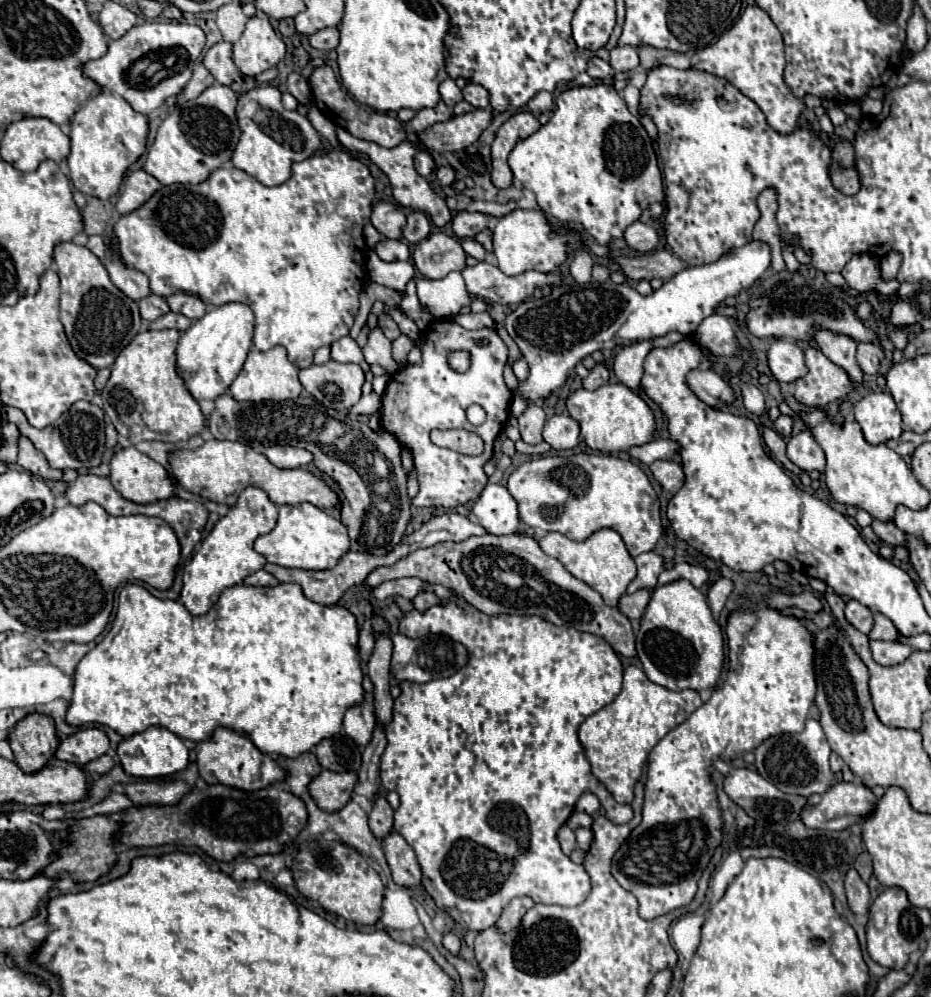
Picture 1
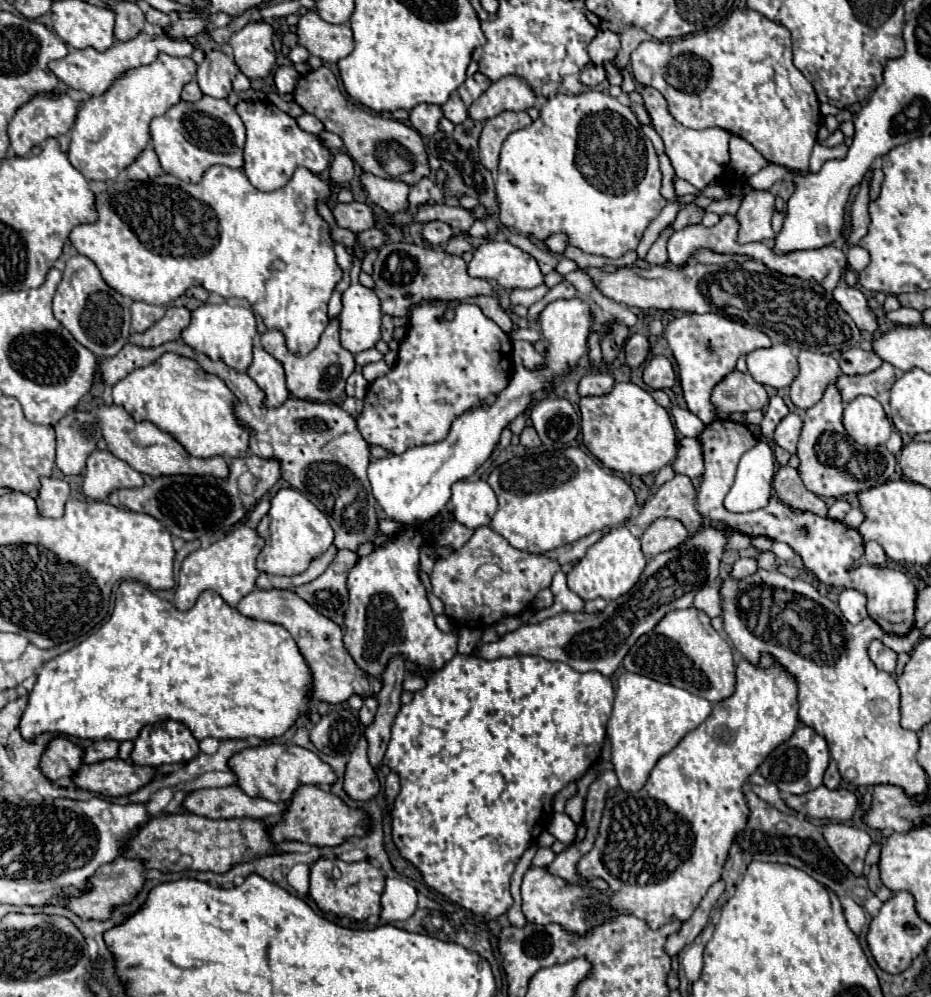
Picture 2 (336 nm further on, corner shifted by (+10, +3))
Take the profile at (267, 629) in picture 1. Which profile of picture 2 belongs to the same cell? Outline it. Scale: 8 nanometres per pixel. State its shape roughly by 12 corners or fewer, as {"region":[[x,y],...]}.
{"region":[[122,581],[42,665],[20,733],[172,719],[274,739],[310,709],[280,625]]}

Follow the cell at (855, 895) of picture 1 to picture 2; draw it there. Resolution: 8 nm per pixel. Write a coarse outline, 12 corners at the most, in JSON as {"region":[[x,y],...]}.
{"region":[[830,823],[822,835],[834,855],[862,875],[872,839],[866,831]]}

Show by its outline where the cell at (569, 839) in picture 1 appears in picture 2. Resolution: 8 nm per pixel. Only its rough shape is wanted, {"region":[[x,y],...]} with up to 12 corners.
{"region":[[556,813],[548,831],[570,845],[576,823],[566,813]]}

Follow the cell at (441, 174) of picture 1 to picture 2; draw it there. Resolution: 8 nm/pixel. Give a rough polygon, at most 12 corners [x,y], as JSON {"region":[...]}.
{"region":[[424,177],[410,187],[408,203],[412,207],[430,201],[434,181]]}

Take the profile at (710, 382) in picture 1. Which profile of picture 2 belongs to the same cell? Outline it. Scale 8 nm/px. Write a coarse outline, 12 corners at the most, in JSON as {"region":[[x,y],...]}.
{"region":[[664,355],[648,361],[642,379],[650,389],[670,389],[676,375]]}

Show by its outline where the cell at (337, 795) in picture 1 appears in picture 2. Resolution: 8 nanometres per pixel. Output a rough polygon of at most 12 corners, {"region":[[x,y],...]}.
{"region":[[366,741],[352,751],[344,791],[370,801],[380,791]]}

